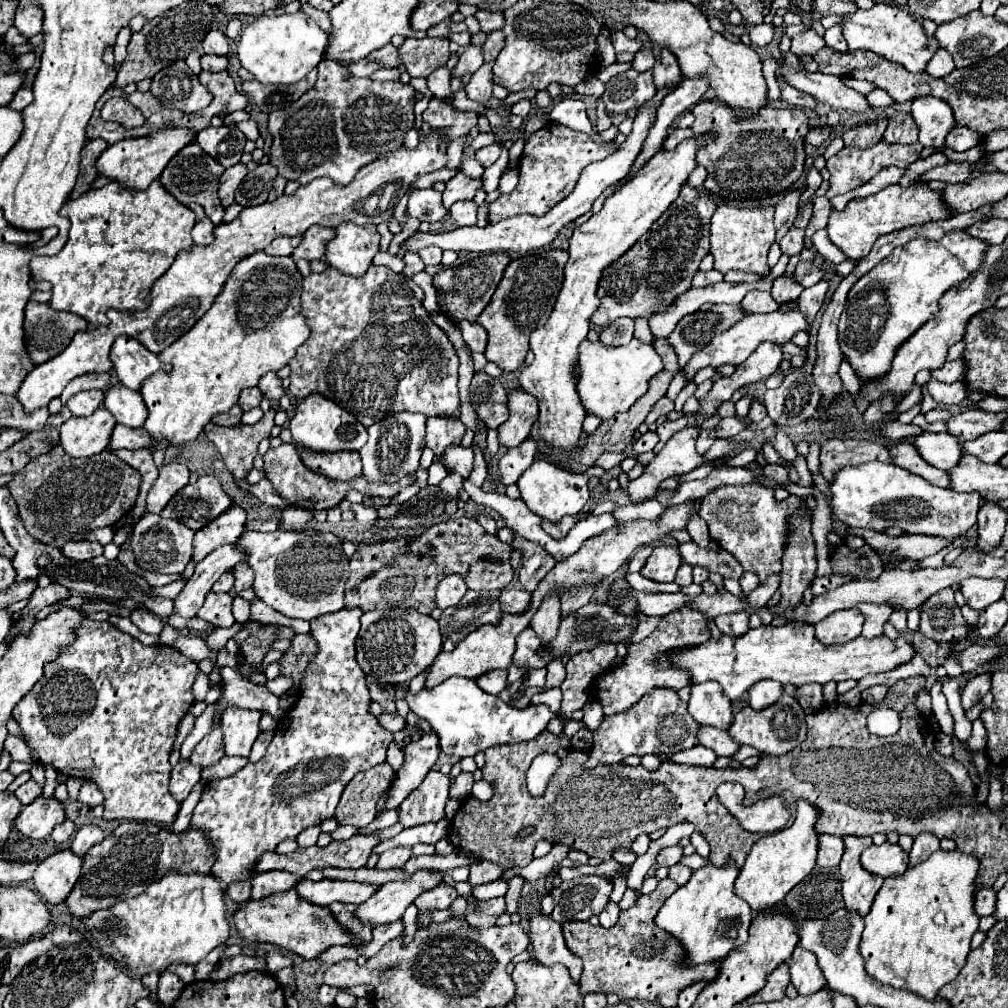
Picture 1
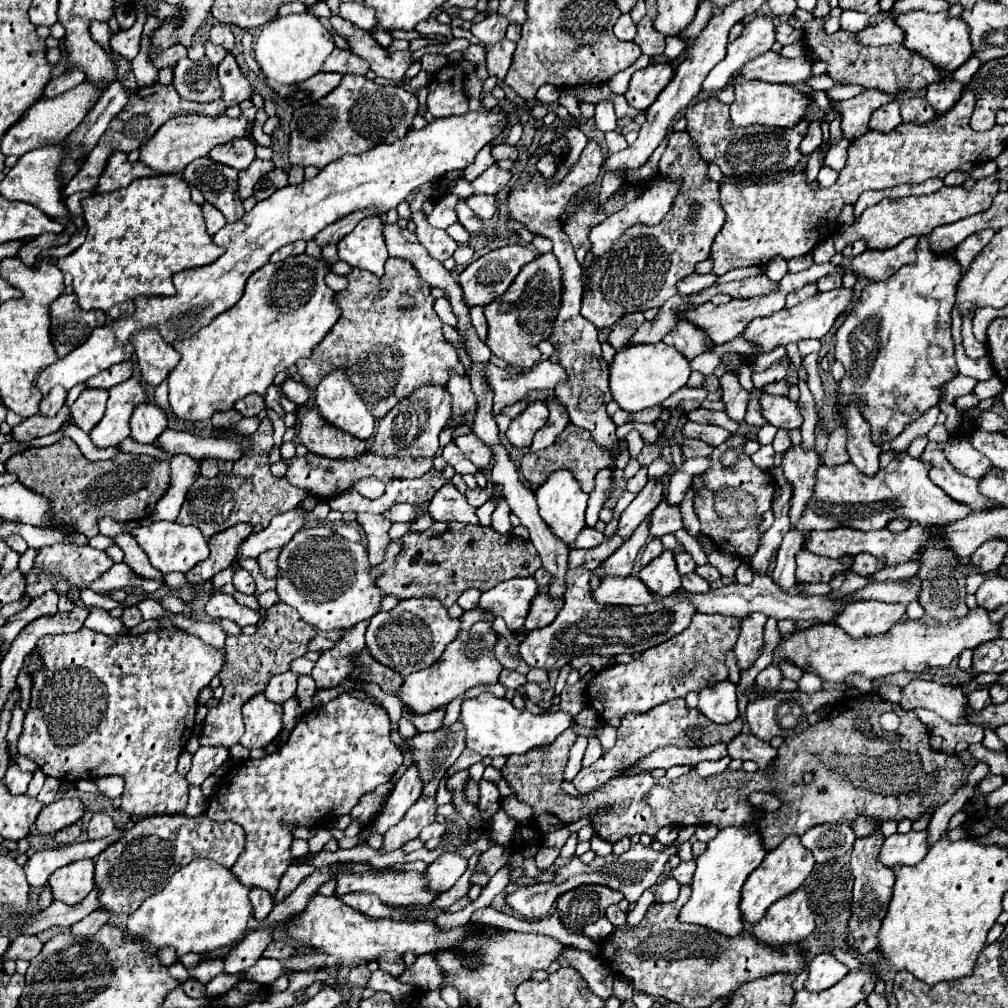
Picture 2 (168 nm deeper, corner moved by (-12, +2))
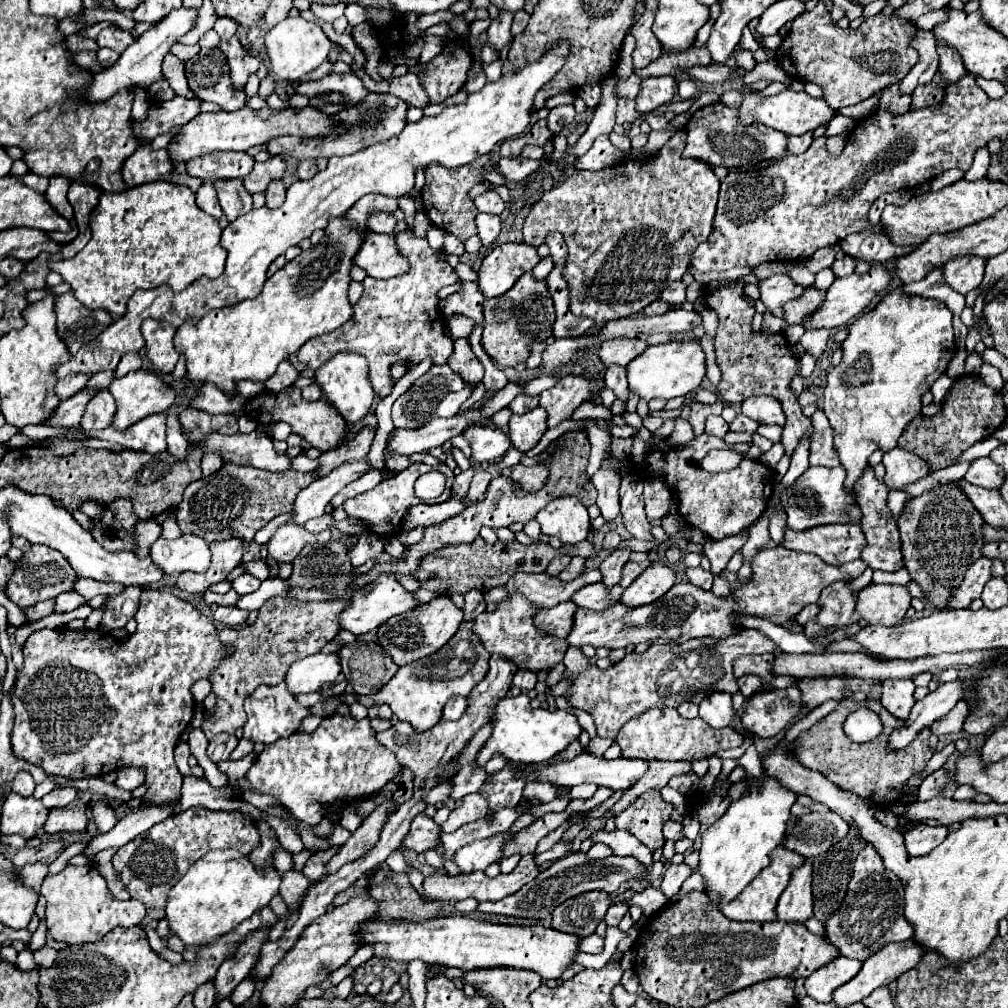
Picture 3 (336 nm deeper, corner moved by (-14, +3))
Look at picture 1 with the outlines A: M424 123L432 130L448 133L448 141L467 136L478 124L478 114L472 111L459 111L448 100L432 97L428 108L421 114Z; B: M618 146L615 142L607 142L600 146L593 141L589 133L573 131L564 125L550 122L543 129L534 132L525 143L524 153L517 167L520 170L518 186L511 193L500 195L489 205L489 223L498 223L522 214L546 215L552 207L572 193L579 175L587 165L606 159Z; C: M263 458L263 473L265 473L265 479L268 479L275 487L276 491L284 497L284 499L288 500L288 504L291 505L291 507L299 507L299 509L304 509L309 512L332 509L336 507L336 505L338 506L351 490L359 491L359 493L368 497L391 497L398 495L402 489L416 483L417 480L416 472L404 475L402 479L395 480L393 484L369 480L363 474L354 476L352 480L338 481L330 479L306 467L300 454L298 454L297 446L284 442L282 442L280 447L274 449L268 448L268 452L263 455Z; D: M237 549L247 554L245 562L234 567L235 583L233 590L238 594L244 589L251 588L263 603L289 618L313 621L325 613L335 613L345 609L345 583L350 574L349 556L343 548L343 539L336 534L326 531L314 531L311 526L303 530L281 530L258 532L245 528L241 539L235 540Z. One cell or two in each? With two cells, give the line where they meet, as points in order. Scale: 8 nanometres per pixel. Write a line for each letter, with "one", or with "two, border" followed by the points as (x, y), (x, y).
A: one
B: one
C: one
D: two, border (245, 562), (248, 563), (254, 575), (251, 587)

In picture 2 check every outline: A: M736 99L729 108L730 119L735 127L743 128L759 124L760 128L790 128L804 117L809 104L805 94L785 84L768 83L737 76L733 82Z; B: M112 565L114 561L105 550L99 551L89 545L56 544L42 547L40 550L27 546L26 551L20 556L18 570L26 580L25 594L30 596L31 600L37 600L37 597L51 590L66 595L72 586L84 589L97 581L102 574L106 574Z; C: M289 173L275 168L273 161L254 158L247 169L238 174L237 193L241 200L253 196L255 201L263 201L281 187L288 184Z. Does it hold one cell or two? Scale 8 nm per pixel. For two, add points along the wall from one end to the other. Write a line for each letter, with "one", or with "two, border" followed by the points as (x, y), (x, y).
A: one
B: two, border (38, 550), (34, 557), (33, 567), (24, 579)
C: two, border (275, 168), (269, 170), (254, 185), (253, 195)

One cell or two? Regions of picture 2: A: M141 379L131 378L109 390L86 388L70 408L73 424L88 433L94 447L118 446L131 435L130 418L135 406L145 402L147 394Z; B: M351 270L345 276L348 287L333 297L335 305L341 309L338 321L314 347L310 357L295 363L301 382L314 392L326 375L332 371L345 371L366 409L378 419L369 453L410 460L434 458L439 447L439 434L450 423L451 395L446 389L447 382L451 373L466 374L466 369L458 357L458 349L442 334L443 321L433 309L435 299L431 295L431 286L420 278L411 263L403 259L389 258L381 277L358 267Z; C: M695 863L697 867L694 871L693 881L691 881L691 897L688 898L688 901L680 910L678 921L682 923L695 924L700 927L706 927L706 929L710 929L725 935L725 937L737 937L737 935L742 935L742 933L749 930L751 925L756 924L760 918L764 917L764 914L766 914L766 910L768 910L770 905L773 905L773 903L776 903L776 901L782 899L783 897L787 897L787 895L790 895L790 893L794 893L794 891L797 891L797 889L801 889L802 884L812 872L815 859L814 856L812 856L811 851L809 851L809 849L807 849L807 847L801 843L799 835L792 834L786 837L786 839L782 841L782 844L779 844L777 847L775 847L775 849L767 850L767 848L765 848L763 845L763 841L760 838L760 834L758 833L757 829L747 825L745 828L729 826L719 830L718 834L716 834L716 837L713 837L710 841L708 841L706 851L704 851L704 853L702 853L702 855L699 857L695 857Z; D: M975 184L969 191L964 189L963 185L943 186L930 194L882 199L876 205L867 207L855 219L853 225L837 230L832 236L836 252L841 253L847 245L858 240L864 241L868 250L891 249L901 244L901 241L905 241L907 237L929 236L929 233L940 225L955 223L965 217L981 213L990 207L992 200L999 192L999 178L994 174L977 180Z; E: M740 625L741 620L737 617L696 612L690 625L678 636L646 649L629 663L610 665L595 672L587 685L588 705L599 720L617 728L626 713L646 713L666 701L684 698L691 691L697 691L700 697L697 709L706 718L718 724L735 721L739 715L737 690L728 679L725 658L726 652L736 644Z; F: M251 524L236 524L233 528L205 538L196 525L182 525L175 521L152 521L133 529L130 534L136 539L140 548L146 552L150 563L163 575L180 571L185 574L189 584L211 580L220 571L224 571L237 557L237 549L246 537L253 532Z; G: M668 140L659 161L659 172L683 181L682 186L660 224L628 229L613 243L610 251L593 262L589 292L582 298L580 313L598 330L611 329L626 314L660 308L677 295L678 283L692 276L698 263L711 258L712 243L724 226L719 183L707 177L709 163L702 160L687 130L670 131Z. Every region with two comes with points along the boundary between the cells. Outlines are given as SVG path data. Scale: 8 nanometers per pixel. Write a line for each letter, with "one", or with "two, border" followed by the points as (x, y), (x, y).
A: two, border (109, 390), (104, 412), (88, 433)
B: two, border (445, 388), (436, 384), (423, 384), (400, 400), (378, 420)
C: two, border (767, 850), (760, 864), (743, 882), (740, 891), (739, 910), (742, 918), (750, 926)
D: one
E: two, border (727, 679), (725, 678), (706, 685), (699, 692)
F: two, border (207, 538), (209, 551), (207, 556), (184, 573)
G: one

